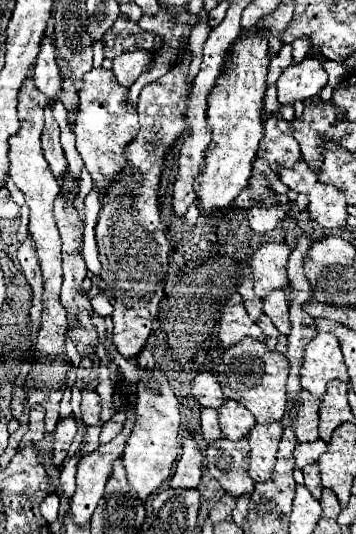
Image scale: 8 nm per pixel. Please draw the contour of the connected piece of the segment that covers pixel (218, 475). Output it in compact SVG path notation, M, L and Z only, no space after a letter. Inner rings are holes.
M219 439L207 447L207 469L221 483L221 487L233 497L243 497L253 493L255 481L247 473L249 457L247 439L237 443L229 439Z

